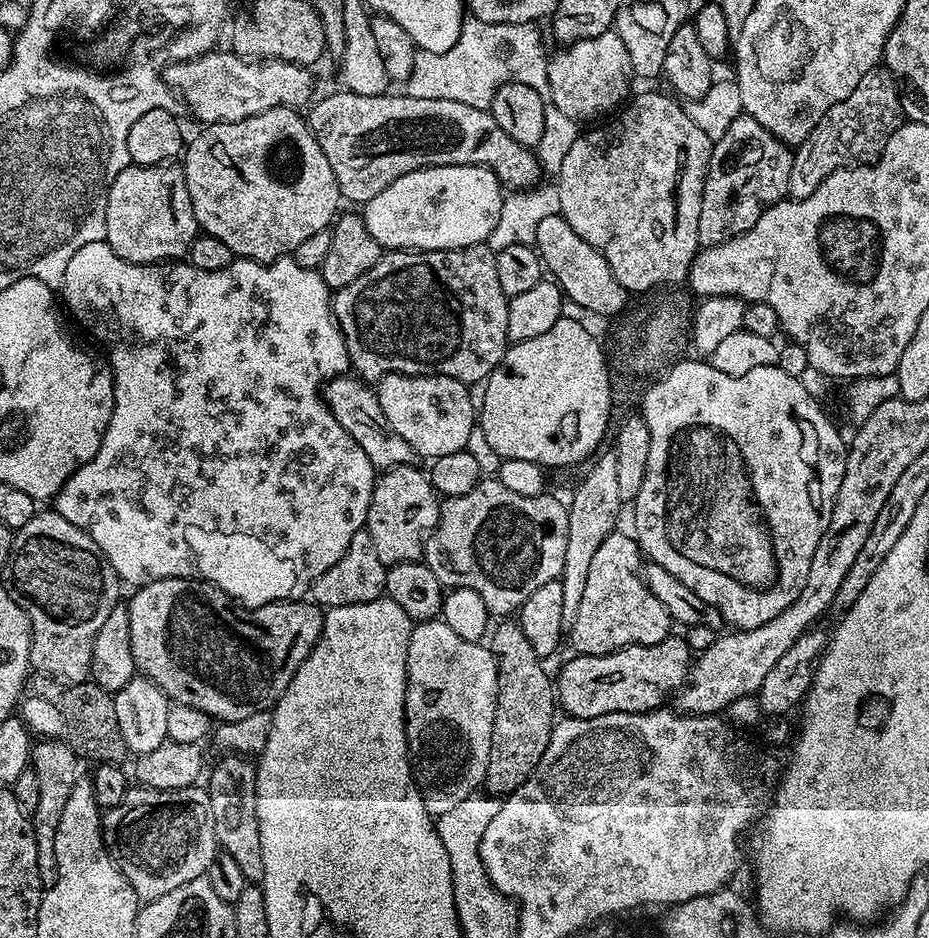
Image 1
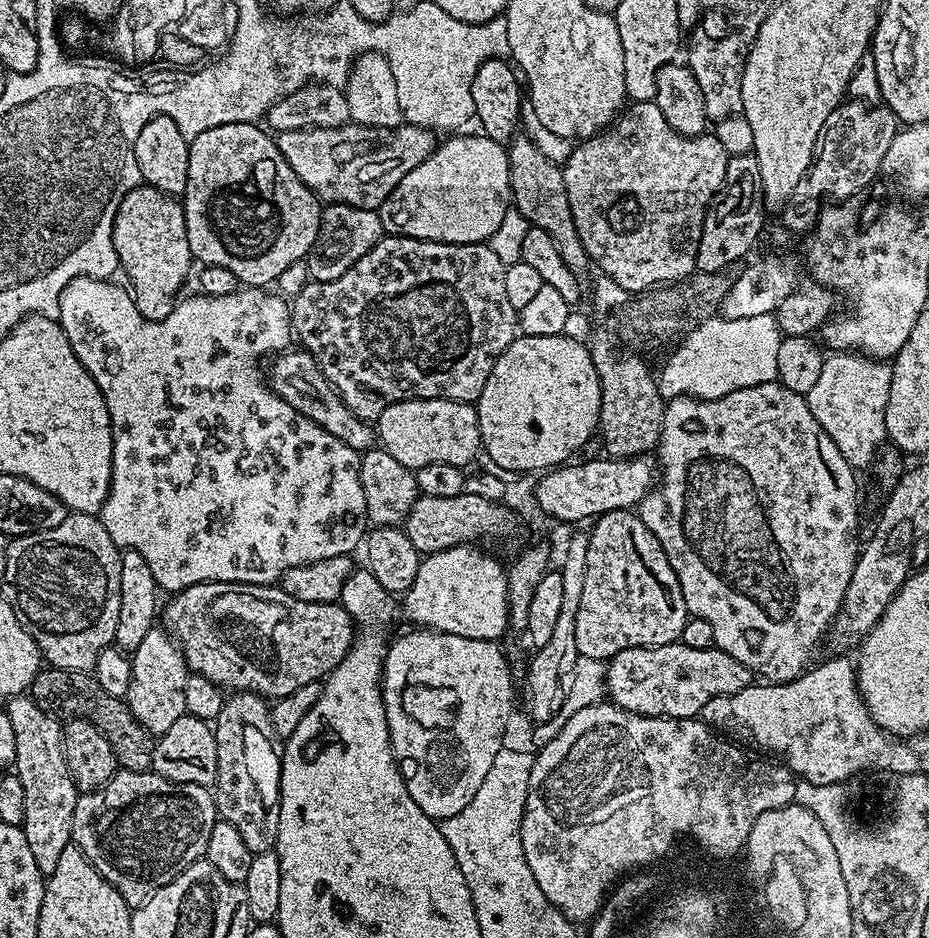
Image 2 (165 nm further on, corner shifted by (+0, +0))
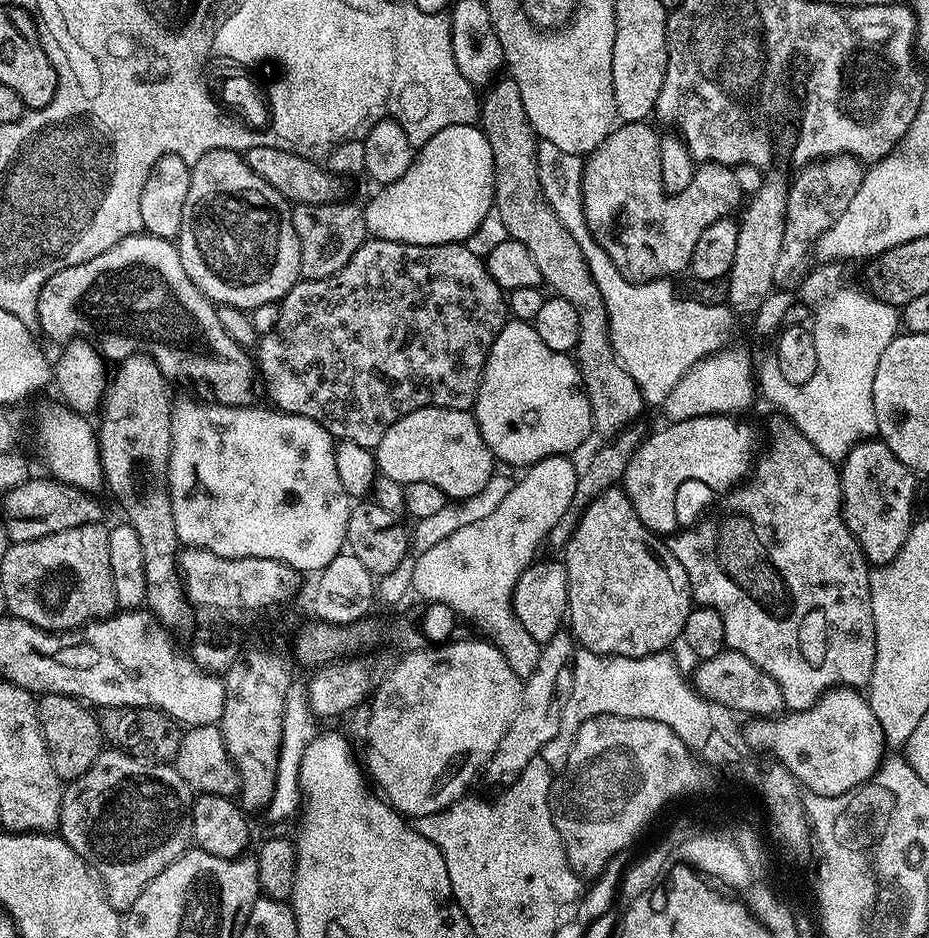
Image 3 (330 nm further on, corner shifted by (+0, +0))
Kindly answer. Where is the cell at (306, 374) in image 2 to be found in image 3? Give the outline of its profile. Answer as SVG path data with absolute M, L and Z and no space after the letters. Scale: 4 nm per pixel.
M137 234L135 236L127 236L118 241L114 246L110 246L110 250L106 250L102 254L98 254L98 258L90 258L85 264L75 264L66 270L58 270L58 274L54 274L40 288L38 294L38 310L36 311L36 324L48 336L68 336L79 334L84 338L92 338L88 336L100 336L105 332L108 337L105 338L105 348L102 348L103 355L109 361L123 361L126 352L125 349L116 348L120 344L120 340L116 336L120 336L123 332L128 332L128 336L132 340L137 340L140 344L148 344L146 348L147 355L158 366L158 370L169 381L174 380L197 380L200 384L205 384L212 391L211 399L218 404L230 404L240 406L245 403L244 400L252 392L252 379L255 381L258 376L257 369L254 367L249 353L238 342L234 342L234 338L230 338L230 334L226 334L226 330L222 330L222 322L218 322L218 314L216 313L217 305L211 300L207 300L205 296L198 290L198 286L194 286L194 282L190 282L190 274L186 274L186 266L182 266L182 258L180 257L180 249L171 240L163 240L157 236L149 236L147 234Z

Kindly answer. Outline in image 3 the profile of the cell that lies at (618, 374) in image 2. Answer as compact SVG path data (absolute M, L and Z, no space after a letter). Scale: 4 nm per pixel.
M497 78L487 85L485 94L479 101L480 114L478 127L486 134L486 142L490 142L490 150L494 154L494 170L496 171L496 199L494 207L502 216L511 239L522 242L526 250L530 250L530 258L540 271L540 279L545 285L552 287L557 296L566 298L574 310L578 310L578 343L574 349L574 359L580 365L580 377L584 379L584 389L592 411L592 426L604 438L612 438L617 432L635 425L640 411L646 408L642 394L626 374L626 370L616 358L612 349L612 338L608 335L608 315L606 302L602 298L602 290L598 290L598 282L590 274L590 266L586 266L586 258L578 242L570 232L558 222L554 210L543 196L539 185L536 146L538 137L526 118L526 110L522 106L522 94L518 91L518 82L510 78Z

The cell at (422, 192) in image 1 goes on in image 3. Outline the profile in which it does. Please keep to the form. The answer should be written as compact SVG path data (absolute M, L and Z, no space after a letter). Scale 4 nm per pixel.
M476 124L446 126L415 153L410 170L398 182L377 192L362 208L369 237L422 246L465 242L494 207L496 171L490 142Z

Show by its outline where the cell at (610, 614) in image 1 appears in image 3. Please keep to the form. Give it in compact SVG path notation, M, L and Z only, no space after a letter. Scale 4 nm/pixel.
M620 486L598 494L581 514L576 529L562 548L562 563L568 579L566 624L573 641L583 651L603 656L649 656L671 649L671 644L681 639L686 618L694 607L692 591L682 562L678 562L671 547L660 540L663 539L638 518L630 498Z

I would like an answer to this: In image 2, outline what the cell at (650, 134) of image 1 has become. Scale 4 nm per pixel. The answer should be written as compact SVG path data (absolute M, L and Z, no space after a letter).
M650 100L632 102L627 105L626 111L611 126L603 129L595 136L589 136L587 140L581 140L576 148L568 156L568 161L563 161L564 181L566 182L566 194L570 202L570 214L574 218L574 226L578 230L578 238L582 238L582 246L586 250L589 261L601 268L603 275L613 285L625 288L628 294L639 294L647 289L663 286L671 281L680 280L691 272L697 271L696 255L698 254L698 242L702 238L702 226L709 208L721 195L724 179L726 178L726 166L729 154L723 149L722 142L714 134L703 136L689 136L687 138L674 131L670 122L666 122L666 114L658 110L658 106Z

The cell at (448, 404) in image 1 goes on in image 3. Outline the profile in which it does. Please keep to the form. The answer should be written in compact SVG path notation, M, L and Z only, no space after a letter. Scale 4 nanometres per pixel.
M419 408L408 412L398 418L398 422L391 424L386 434L382 434L382 442L378 442L374 455L379 475L390 478L401 486L410 482L430 482L431 485L438 486L438 490L442 490L445 498L452 502L463 502L478 494L494 474L492 451L482 438L475 415L468 410Z

